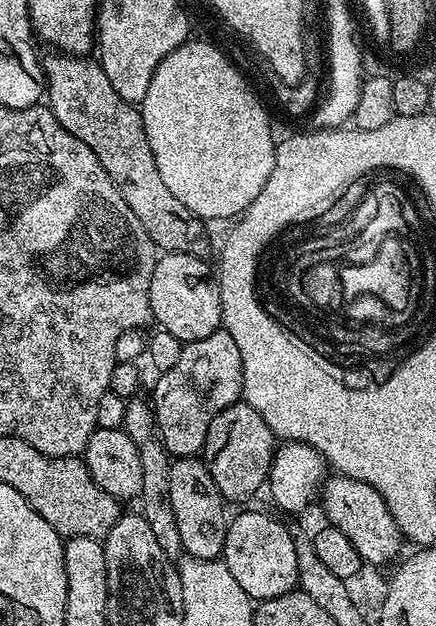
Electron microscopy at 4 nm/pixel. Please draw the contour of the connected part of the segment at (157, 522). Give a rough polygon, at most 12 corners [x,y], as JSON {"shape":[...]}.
{"shape":[[147,401],[122,429],[142,460],[139,513],[166,556],[184,554],[170,505],[168,449]]}

